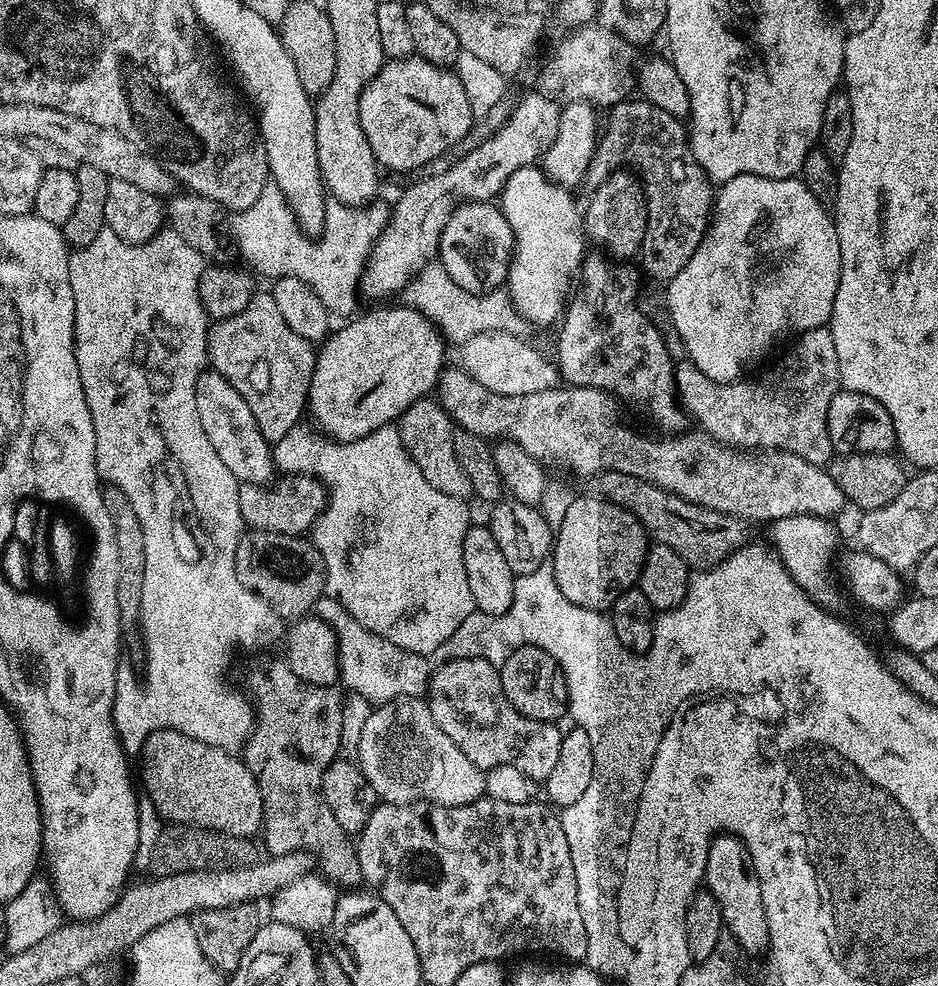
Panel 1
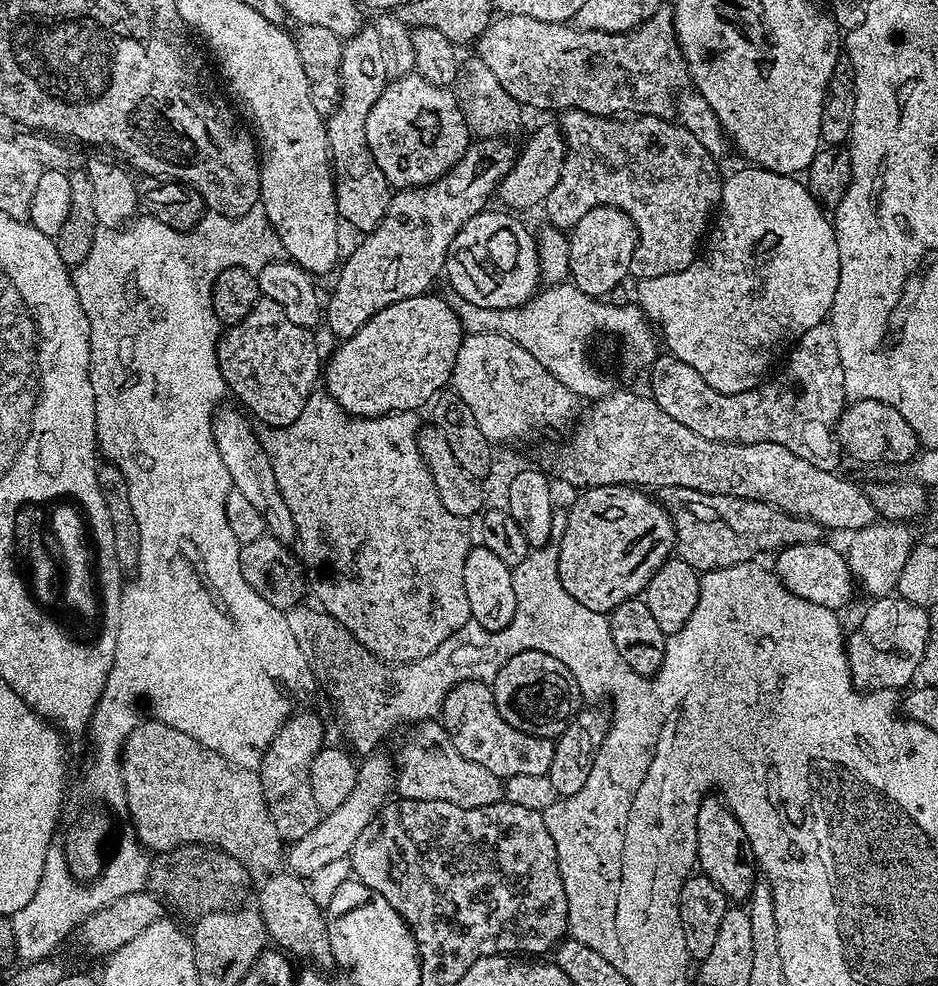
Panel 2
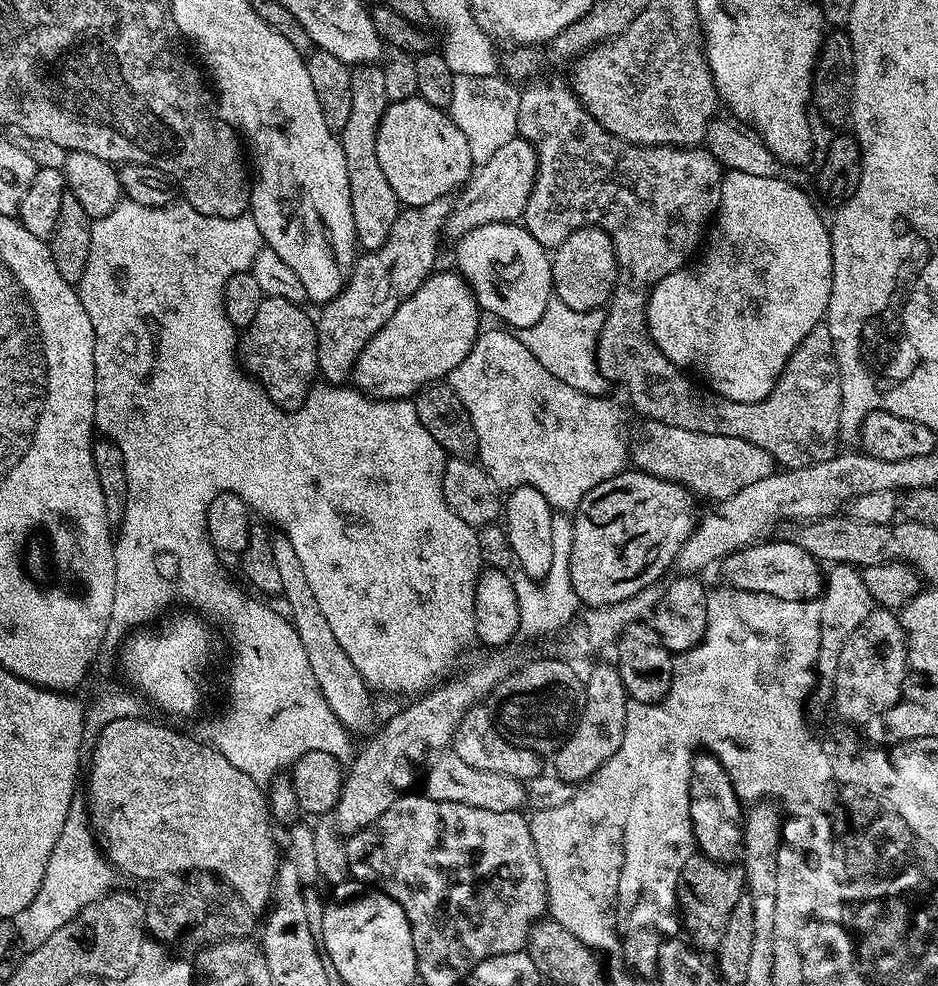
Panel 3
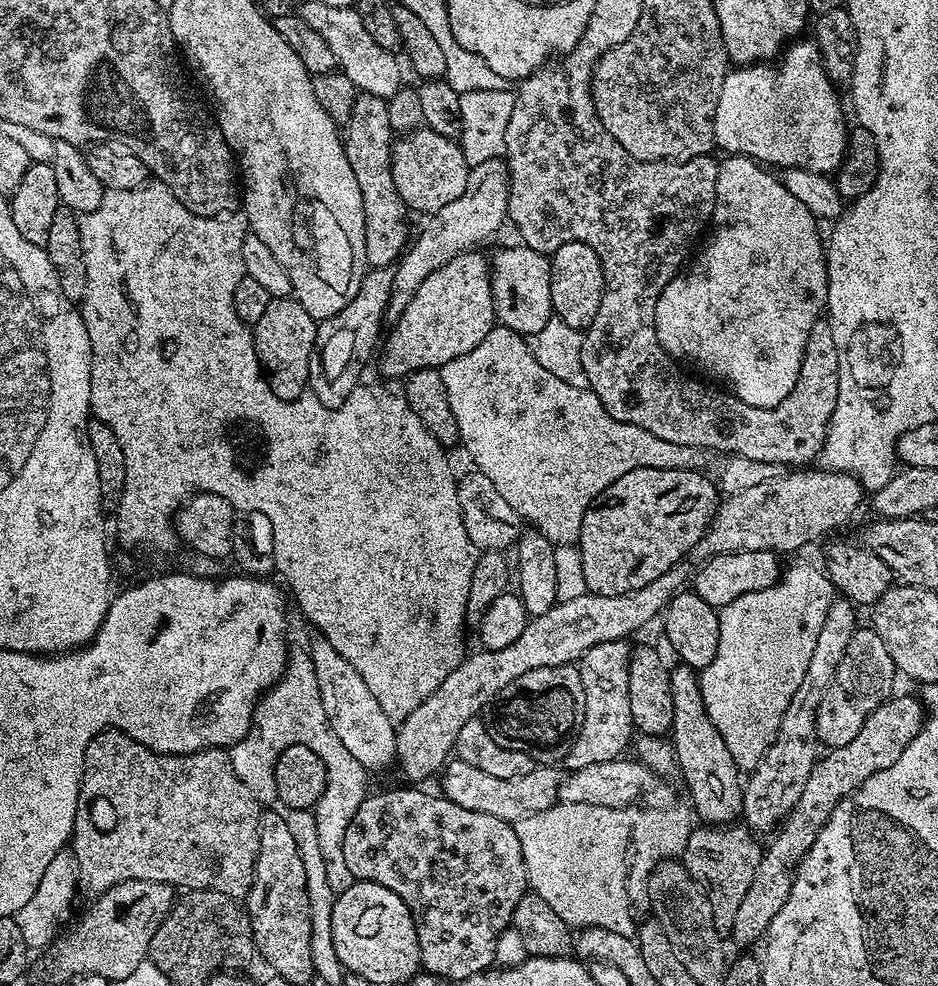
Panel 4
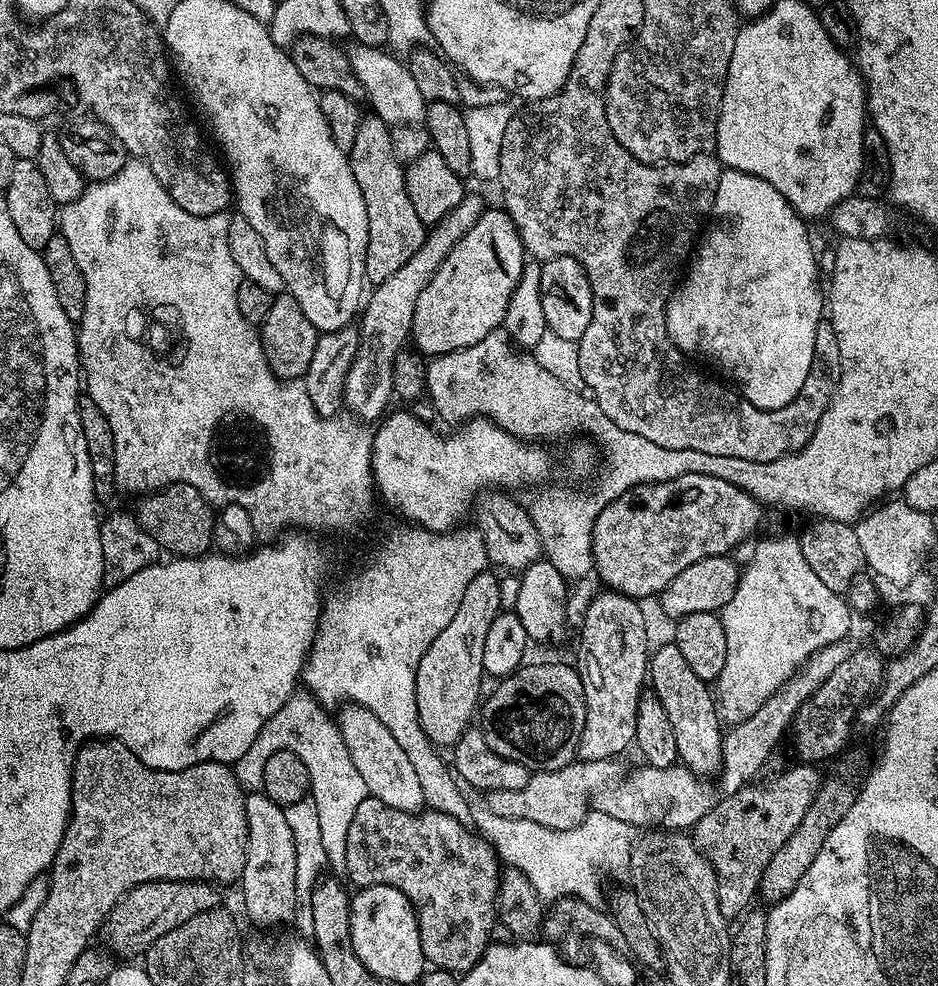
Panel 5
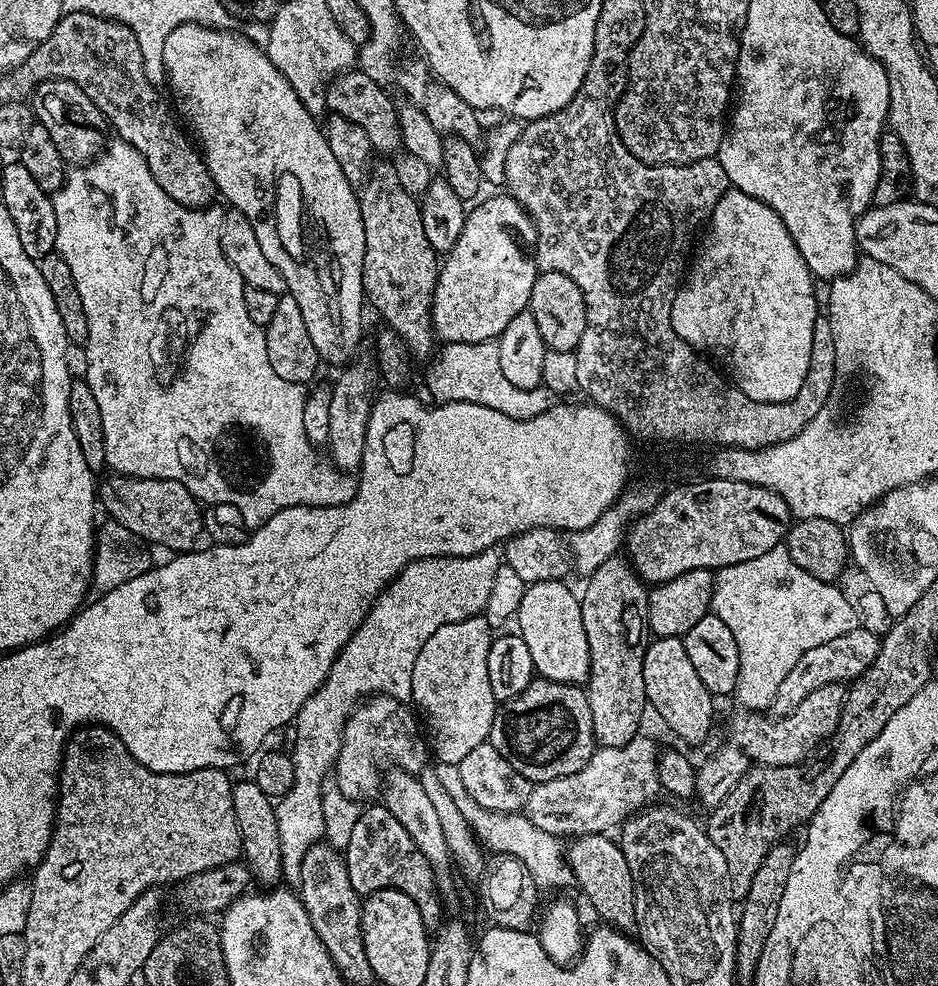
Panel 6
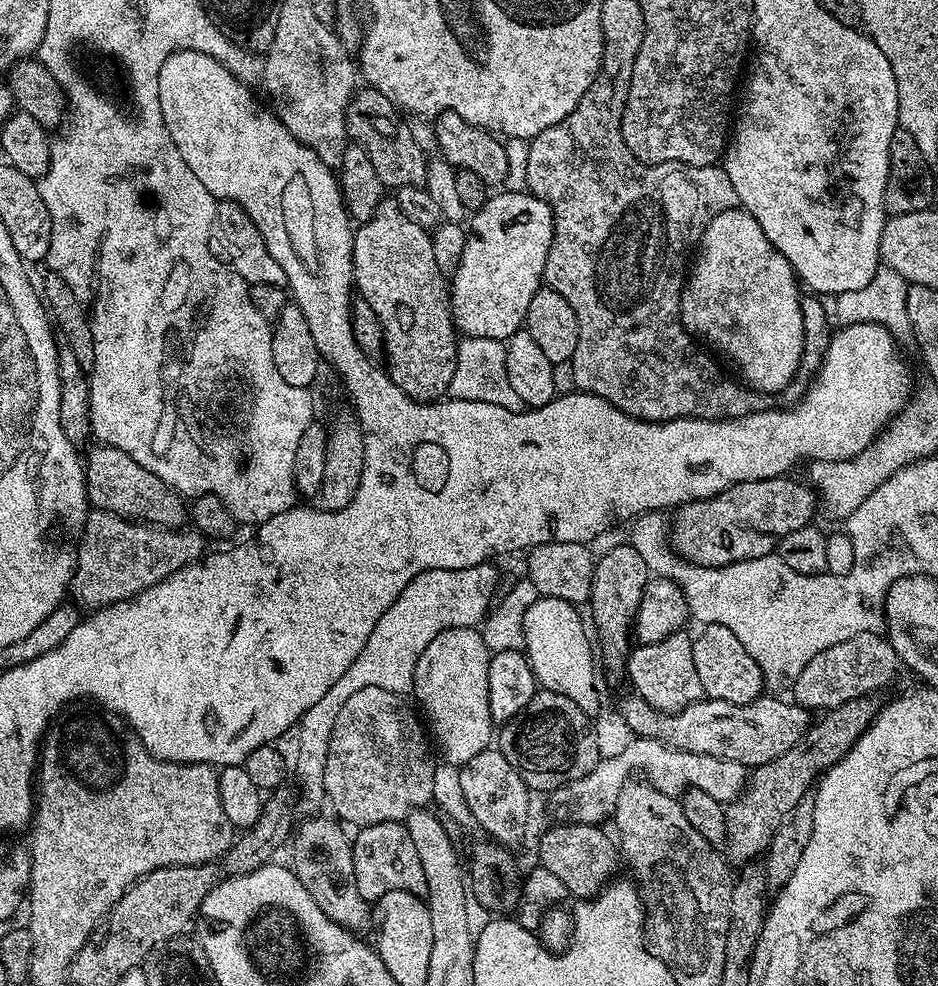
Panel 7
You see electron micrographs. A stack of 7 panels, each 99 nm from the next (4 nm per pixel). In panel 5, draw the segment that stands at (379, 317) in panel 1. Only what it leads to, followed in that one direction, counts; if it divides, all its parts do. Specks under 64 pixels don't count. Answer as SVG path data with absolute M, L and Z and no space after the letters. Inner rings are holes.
M500 206L485 207L474 226L446 254L426 290L418 294L410 337L415 351L428 358L450 354L474 346L486 334L497 331L503 325L506 306L522 278L525 263L524 243L510 214Z

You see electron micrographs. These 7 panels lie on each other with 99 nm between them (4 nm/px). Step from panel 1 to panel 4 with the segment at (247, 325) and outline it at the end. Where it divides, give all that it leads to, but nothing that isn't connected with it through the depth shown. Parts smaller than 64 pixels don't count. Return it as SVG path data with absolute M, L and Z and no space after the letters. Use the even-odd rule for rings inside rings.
M295 298L269 299L262 318L251 325L252 341L256 357L260 360L272 393L283 400L297 400L308 387L310 358L316 345L316 326L318 321L310 318L306 310Z

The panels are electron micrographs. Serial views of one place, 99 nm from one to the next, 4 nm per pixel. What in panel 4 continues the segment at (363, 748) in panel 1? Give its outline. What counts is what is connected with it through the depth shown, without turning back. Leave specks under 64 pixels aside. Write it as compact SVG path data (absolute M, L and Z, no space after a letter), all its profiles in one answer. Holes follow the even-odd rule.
M452 758L442 769L439 791L447 800L466 810L478 810L494 814L494 818L515 822L530 814L550 810L552 805L557 803L556 795L560 789L561 779L561 769L556 766L537 766L530 770L530 774L518 778L493 778L491 774L485 774L482 770L470 766L470 762Z

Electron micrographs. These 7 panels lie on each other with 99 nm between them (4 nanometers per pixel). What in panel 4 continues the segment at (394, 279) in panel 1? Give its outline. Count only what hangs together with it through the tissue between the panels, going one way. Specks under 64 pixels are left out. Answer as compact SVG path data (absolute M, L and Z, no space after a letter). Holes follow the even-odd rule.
M374 268L365 271L358 294L354 294L354 298L350 302L346 302L346 306L342 310L338 310L338 314L328 316L317 323L316 345L310 358L307 391L312 392L314 398L318 398L318 402L322 402L322 406L327 408L342 406L342 402L346 402L346 398L350 398L350 394L361 383L360 371L367 366L372 351L374 351L374 356L378 345L381 343L380 323L385 323L391 293L392 272L388 268Z

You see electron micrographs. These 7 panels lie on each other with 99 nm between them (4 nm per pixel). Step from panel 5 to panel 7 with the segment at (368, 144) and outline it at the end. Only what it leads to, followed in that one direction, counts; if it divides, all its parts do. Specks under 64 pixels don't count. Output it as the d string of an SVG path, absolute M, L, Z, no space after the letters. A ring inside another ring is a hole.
M385 198L381 200L378 210L374 210L374 214L366 221L363 221L355 229L352 237L352 279L354 281L355 291L358 293L359 299L370 302L370 310L374 310L374 314L378 318L378 322L384 328L384 356L386 357L387 374L394 382L394 386L398 386L412 400L421 402L435 402L445 395L450 386L450 378L454 378L454 366L456 365L456 345L458 343L458 333L455 324L452 323L452 305L450 303L450 288L446 283L444 273L438 270L438 262L434 262L434 246L429 229L418 226L416 222L410 222L410 218L406 218L406 214L402 214L402 210L398 206L395 198Z

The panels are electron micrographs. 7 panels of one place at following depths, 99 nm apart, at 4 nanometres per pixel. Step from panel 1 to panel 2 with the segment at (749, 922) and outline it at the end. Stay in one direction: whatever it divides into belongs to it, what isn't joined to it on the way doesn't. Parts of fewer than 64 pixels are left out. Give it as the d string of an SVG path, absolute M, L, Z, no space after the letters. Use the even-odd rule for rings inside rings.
M705 798L698 806L696 819L696 863L699 871L714 886L724 891L732 902L744 902L752 894L752 888L758 879L756 855L752 853L750 842L746 838L746 830L738 822L723 799Z

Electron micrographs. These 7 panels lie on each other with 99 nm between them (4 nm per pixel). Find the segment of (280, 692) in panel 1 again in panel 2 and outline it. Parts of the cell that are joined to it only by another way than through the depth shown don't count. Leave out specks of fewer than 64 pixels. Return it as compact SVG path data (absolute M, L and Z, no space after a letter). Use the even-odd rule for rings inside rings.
M299 712L289 716L280 727L264 751L258 769L270 818L274 818L274 826L278 826L278 834L284 842L306 838L306 834L310 834L322 819L318 802L314 802L314 794L310 791L310 762L314 762L320 749L325 747L324 724L312 712Z

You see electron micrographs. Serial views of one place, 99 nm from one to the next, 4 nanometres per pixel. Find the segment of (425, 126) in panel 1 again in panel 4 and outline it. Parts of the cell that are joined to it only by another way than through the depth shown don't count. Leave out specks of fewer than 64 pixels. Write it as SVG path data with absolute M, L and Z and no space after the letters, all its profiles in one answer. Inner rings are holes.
M423 126L413 128L392 145L392 173L394 186L402 194L405 209L423 214L442 210L466 190L469 166L459 143L451 136L443 136Z

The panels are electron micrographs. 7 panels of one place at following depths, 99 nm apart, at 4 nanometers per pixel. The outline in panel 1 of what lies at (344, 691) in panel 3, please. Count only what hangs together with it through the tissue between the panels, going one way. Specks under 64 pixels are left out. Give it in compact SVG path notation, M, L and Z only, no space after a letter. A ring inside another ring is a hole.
M205 370L200 373L196 383L194 402L198 406L198 422L206 438L210 438L210 446L214 446L214 451L230 469L230 474L234 474L234 478L241 484L267 485L273 479L273 445L262 438L262 430L258 430L258 422L246 398L242 398L242 394L238 394L238 390L234 390L234 386L222 378L222 374Z

